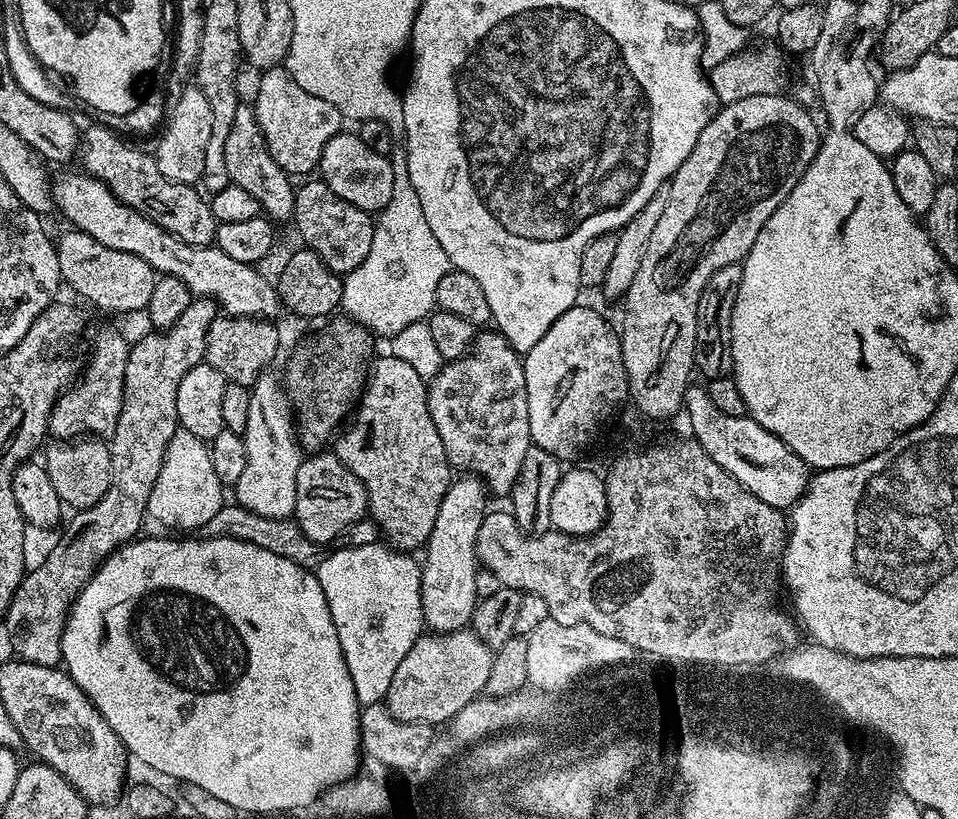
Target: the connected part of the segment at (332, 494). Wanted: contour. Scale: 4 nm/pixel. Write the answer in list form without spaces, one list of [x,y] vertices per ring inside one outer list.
[[[320,450],[301,459],[296,483],[294,521],[314,543],[331,545],[346,526],[361,519],[368,511],[368,495],[362,482],[331,451]]]

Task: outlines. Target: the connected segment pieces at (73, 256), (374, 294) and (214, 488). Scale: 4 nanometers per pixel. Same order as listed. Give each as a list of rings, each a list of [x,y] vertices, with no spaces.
[[[67,231],[55,241],[61,281],[104,312],[143,313],[150,302],[150,294],[154,294],[158,273],[142,262],[142,258],[134,258],[134,254],[110,250],[110,246],[102,246],[102,242],[85,232]]]
[[[446,250],[440,252],[371,252],[343,277],[341,309],[377,337],[394,337],[434,309],[438,284],[452,270]]]
[[[177,430],[164,455],[162,468],[150,490],[148,516],[168,528],[200,530],[221,508],[222,485],[208,457],[208,444],[194,434]]]

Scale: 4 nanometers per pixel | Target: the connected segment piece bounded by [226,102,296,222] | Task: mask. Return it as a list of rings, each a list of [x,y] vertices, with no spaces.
[[[237,103],[234,110],[234,126],[226,138],[226,170],[231,183],[242,186],[242,190],[246,190],[258,201],[263,215],[276,222],[292,220],[292,207],[296,197],[293,181],[288,173],[282,170],[282,166],[278,166],[274,158],[270,158],[251,103]]]

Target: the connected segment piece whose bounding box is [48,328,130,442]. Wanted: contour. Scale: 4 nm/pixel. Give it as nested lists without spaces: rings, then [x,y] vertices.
[[[104,328],[92,340],[92,361],[88,369],[83,369],[82,375],[67,389],[66,394],[60,395],[52,406],[52,413],[48,416],[48,431],[57,441],[71,442],[77,438],[84,438],[91,434],[96,438],[111,438],[118,426],[118,414],[122,410],[124,401],[124,375],[128,361],[129,341],[124,341],[120,332],[112,328]]]

